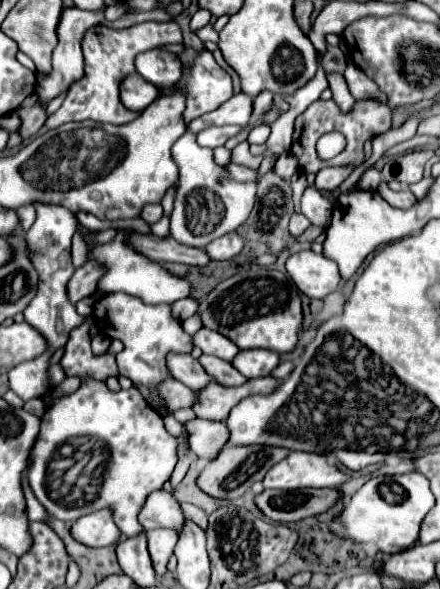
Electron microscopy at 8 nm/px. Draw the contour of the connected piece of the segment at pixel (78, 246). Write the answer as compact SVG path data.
M79 231L73 235L73 249L71 249L71 253L73 253L73 265L81 267L85 263L85 259L87 259L87 251L83 251L83 235Z

